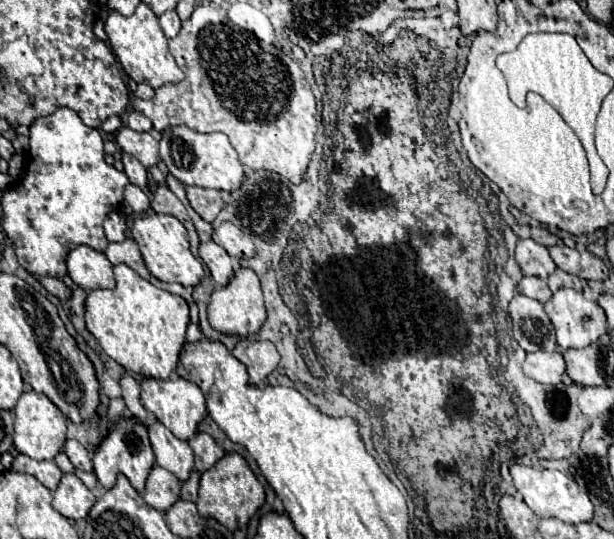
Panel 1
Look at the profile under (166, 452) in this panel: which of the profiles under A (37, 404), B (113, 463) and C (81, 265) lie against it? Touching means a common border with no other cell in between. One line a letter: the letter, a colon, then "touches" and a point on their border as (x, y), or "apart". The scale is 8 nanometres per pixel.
A: apart
B: touches (150, 445)
C: apart

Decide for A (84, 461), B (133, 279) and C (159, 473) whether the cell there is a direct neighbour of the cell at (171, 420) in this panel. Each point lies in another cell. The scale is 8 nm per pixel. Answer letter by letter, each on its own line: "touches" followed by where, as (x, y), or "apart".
A: apart
B: touches (155, 379)
C: apart

